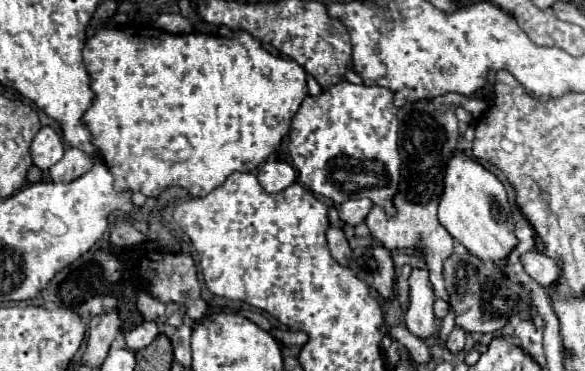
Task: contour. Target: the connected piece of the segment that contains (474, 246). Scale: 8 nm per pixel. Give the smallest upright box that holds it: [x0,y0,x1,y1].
[439,152,519,266]

